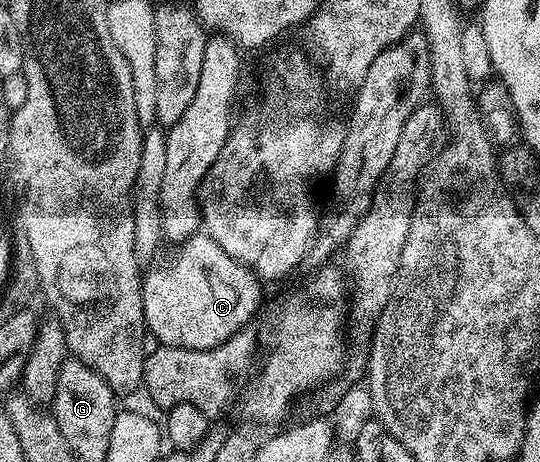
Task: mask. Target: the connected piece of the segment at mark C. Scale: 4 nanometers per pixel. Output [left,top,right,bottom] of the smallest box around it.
[143,230,262,350]

